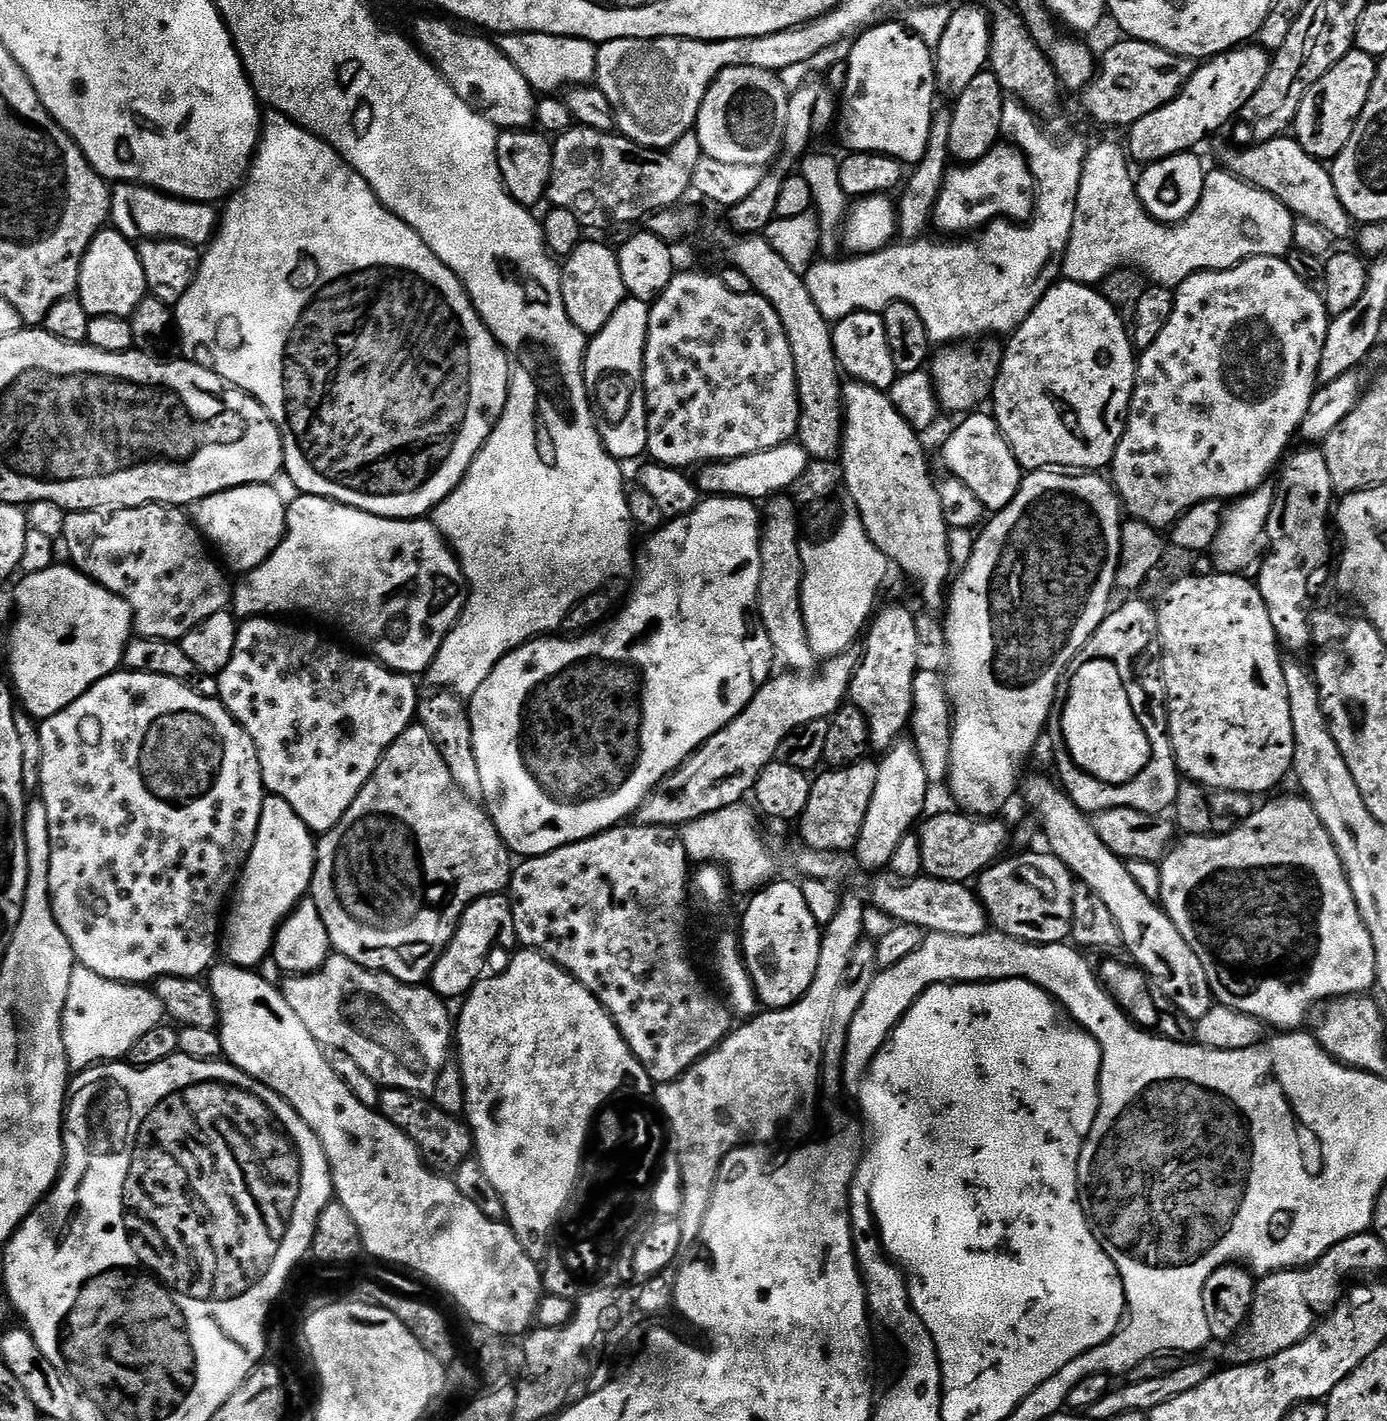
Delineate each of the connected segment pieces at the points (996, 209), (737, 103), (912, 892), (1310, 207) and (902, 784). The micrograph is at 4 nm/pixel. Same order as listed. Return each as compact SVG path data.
M997 142L978 162L949 167L932 211L932 224L940 231L937 233L960 238L995 220L1027 222L1036 210L1037 195L1036 176L1024 153L1011 143Z
M741 64L722 70L722 74L718 74L718 78L710 86L696 119L694 131L698 134L698 142L702 146L704 155L734 166L771 165L784 147L786 106L789 95L775 72Z
M880 874L873 880L876 881L872 884L872 904L878 911L893 916L893 921L922 926L925 933L936 932L937 937L974 938L989 931L990 921L984 903L973 889L972 892L968 889L971 887L967 883L955 884L926 875L903 881L888 874Z
M1291 135L1275 136L1270 142L1241 148L1231 147L1221 154L1220 160L1224 163L1221 165L1232 175L1274 194L1292 211L1293 217L1314 222L1314 226L1322 226L1322 230L1326 230L1333 238L1353 235L1353 218L1346 206L1342 206L1338 190L1334 190L1334 178L1329 165L1306 154L1306 150L1302 150L1300 143Z
M911 739L897 740L889 752L879 757L878 763L878 782L874 782L870 810L866 810L866 822L862 822L860 837L856 839L854 849L855 863L859 867L861 864L862 867L869 868L872 874L891 865L894 850L898 850L902 838L906 838L917 827L918 821L925 815L924 807L928 804L928 788L930 789L922 758L918 758L918 750Z

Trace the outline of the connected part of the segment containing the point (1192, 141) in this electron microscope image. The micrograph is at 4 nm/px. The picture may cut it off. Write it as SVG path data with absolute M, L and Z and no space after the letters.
M1256 42L1203 61L1173 100L1130 125L1126 139L1127 155L1135 163L1137 160L1140 166L1147 166L1174 154L1199 149L1199 144L1207 136L1214 135L1219 128L1227 129L1239 117L1242 106L1246 106L1246 102L1258 94L1258 86L1266 82L1271 65L1272 56Z

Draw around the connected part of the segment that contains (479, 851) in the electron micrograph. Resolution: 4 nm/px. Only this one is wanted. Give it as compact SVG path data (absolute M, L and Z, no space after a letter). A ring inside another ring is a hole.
M416 722L388 747L386 754L378 762L374 774L366 782L366 786L362 786L358 798L354 798L350 810L342 814L338 826L334 826L319 837L310 898L318 906L318 914L322 922L326 922L326 934L330 938L332 948L339 955L350 958L358 966L368 968L371 972L385 972L388 976L398 978L403 984L423 985L431 977L432 967L436 965L438 958L454 938L456 927L460 925L460 919L468 909L468 905L483 896L503 893L511 885L513 871L513 853L509 852L504 839L498 834L492 817L477 801L470 799L462 791L458 782L454 782L454 778L450 776L450 766L446 766L438 746L434 746L428 731Z

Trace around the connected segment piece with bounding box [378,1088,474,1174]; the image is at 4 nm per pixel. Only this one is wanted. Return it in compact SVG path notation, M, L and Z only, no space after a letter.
M390 1088L380 1093L379 1111L398 1130L402 1130L414 1142L414 1146L425 1161L437 1173L452 1174L473 1155L472 1130L460 1116L446 1114L431 1098L414 1092L403 1092Z

